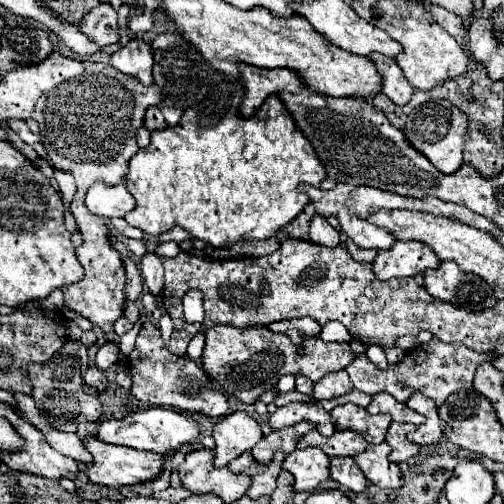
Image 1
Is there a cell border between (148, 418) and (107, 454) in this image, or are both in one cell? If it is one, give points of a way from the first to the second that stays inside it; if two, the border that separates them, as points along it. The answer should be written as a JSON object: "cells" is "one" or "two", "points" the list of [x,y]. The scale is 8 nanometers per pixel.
{"cells":"two","points":[[94,435],[95,437],[97,437],[97,439],[100,439],[105,443],[112,443],[113,445],[122,445],[123,447],[164,454]]}

